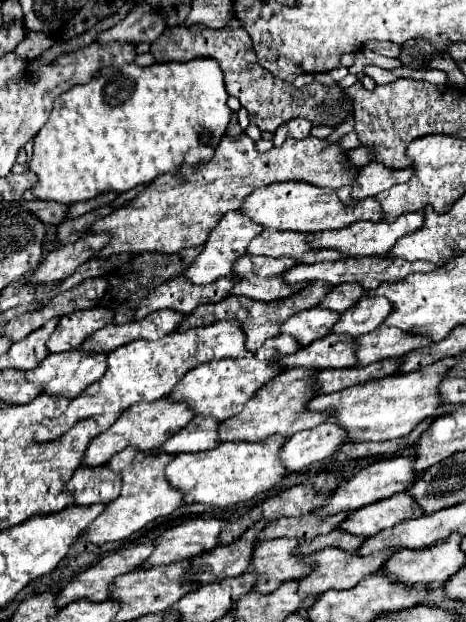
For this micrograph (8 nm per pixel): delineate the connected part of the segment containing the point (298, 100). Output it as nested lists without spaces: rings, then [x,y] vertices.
[[[166,27],[164,33],[150,47],[158,63],[166,61],[188,61],[192,57],[212,57],[220,63],[224,71],[224,81],[228,95],[234,95],[250,115],[250,123],[260,131],[274,133],[282,123],[304,117],[314,125],[340,125],[352,113],[352,99],[342,95],[338,85],[326,87],[322,83],[312,83],[302,89],[276,79],[272,73],[256,63],[256,55],[250,43],[250,35],[244,29],[208,29],[208,27]]]

